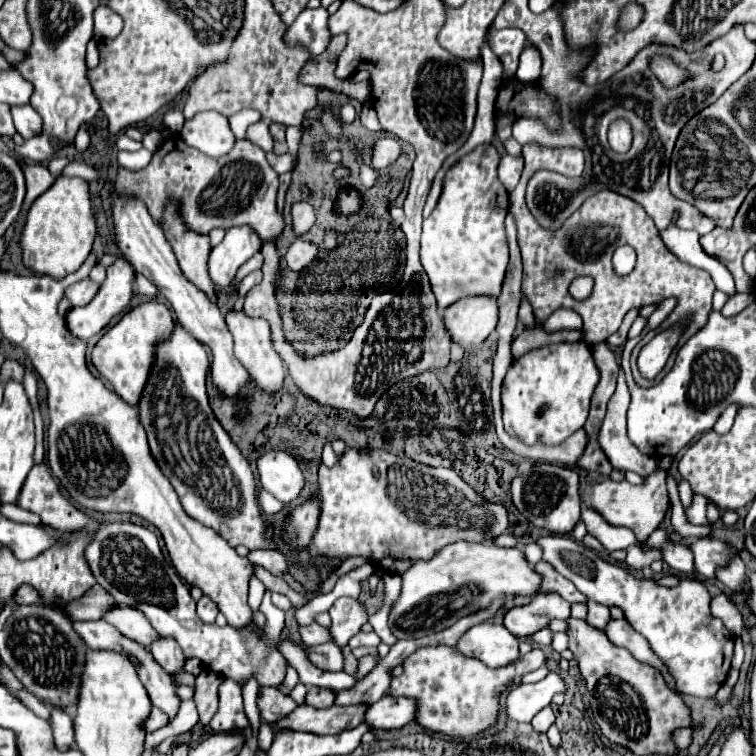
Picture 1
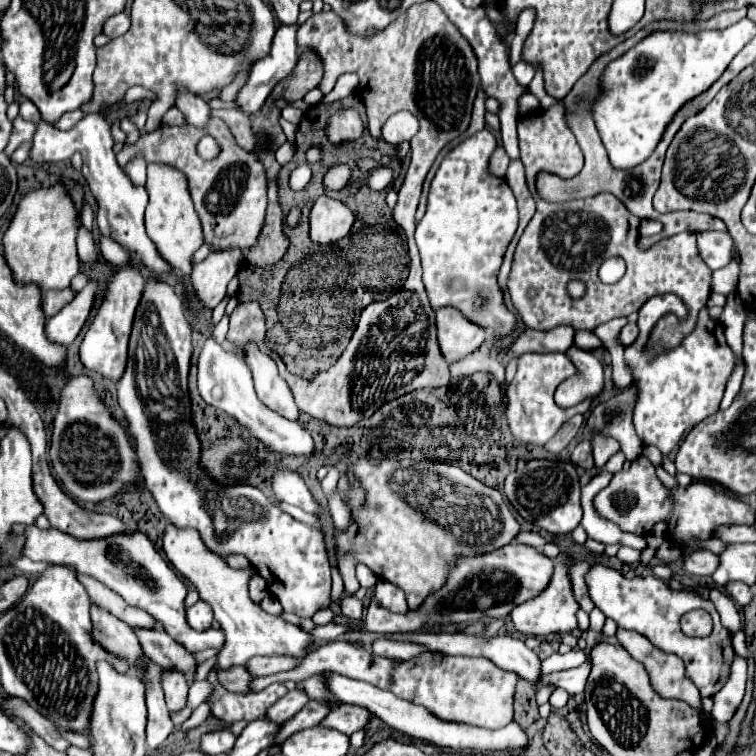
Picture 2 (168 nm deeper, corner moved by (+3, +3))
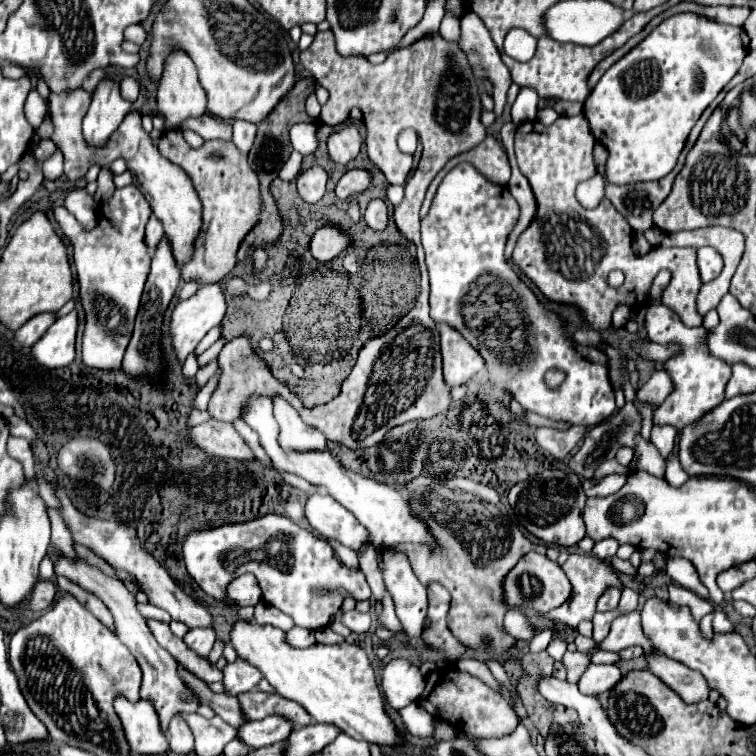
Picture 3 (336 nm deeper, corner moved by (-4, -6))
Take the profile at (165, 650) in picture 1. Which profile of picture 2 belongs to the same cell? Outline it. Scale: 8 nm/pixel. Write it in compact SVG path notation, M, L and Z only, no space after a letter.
M161 671L161 687L165 693L165 701L169 711L183 709L187 703L187 679L181 675L181 671Z

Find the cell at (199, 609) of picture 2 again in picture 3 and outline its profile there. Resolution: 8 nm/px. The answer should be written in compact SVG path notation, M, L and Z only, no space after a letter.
M194 628L184 636L188 648L192 648L198 656L208 656L216 640L216 632L210 628Z

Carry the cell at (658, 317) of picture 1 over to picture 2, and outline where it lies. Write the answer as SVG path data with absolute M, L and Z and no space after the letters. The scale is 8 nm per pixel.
M657 295L649 299L639 309L639 337L625 349L625 365L631 371L633 387L637 389L633 427L643 445L655 445L663 455L669 455L673 447L679 445L683 435L689 433L697 423L719 411L727 379L737 365L737 355L727 345L721 323L711 319L707 307L701 309L695 331L685 337L677 349L657 355L655 359L647 359L643 355L643 345L656 322L668 312L677 316L683 305L676 295Z

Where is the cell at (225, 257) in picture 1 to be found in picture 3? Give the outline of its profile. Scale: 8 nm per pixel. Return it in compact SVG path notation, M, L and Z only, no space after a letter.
M218 284L202 286L192 298L180 302L170 316L170 340L176 358L184 364L206 332L222 322L226 314L224 292Z

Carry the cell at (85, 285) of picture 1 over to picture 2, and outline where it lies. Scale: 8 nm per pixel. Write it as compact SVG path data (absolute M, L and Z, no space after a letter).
M73 287L61 289L61 291L45 291L43 293L43 311L47 317L51 317L53 313L59 313L67 303L71 303L75 299L77 291Z

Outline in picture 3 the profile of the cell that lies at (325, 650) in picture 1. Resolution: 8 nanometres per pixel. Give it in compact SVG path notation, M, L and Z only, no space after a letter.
M246 660L228 662L222 668L222 674L224 674L224 680L222 680L224 690L226 690L226 694L232 694L232 696L252 690L258 684L258 680L262 680L260 670L254 668L252 664L248 664Z

